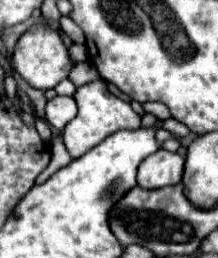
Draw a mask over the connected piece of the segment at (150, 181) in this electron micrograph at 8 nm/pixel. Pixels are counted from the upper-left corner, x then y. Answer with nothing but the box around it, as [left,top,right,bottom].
[137,148,183,188]

